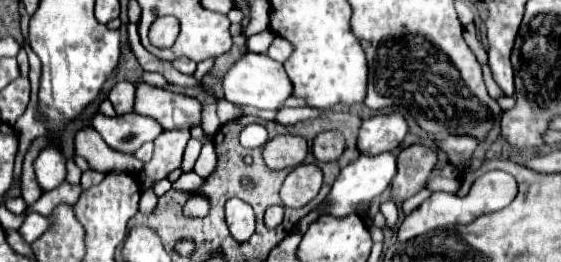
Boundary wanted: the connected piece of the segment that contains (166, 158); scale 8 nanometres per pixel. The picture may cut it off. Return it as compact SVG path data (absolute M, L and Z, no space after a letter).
M176 129L176 131L166 131L166 135L160 135L154 141L154 157L144 163L142 171L136 175L140 191L152 189L154 183L160 179L168 177L170 171L178 169L182 163L182 153L186 143L190 141L190 131L186 129Z

